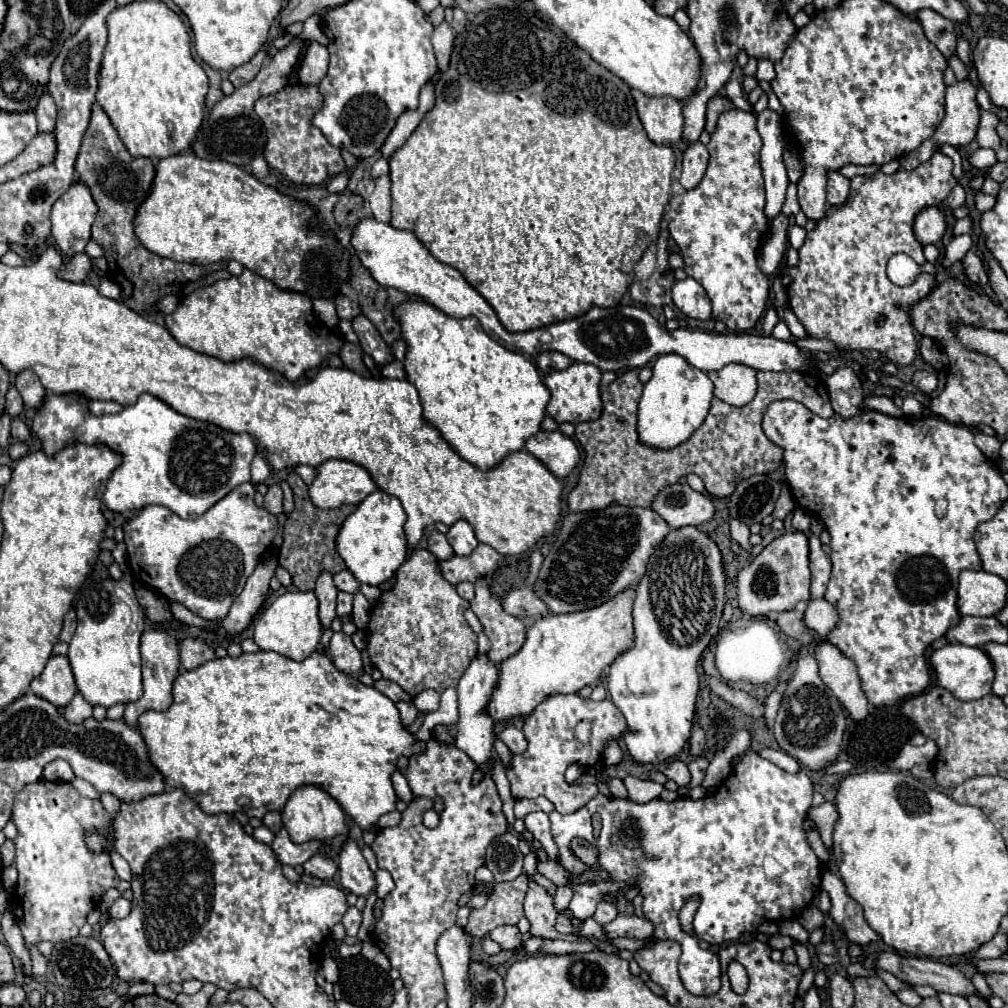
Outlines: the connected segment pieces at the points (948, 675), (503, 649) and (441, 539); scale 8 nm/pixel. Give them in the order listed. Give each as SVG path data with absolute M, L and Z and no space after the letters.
M950 643L940 649L936 649L930 657L930 663L936 671L936 679L944 689L950 689L954 697L962 701L974 701L982 699L992 691L992 681L994 681L994 663L990 655L982 647L968 647L962 643Z
M482 581L476 583L476 597L470 601L470 609L482 621L484 633L490 639L492 647L486 653L488 659L496 663L496 667L500 667L504 659L516 655L524 645L526 641L524 623L518 617L508 615L502 609L502 603L490 595L488 585L484 585Z
M434 531L434 533L430 535L430 539L428 539L428 549L430 549L440 561L446 561L446 559L450 559L450 557L454 555L454 549L450 547L446 535L442 535L440 531Z

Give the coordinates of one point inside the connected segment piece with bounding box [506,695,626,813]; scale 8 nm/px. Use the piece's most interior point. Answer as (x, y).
(539, 770)

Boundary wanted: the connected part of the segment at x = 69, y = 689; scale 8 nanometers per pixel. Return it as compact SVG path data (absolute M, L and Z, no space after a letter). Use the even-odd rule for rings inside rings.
M50 657L40 677L32 679L30 689L38 697L50 701L52 705L66 707L76 693L76 683L74 683L74 675L72 675L68 657Z

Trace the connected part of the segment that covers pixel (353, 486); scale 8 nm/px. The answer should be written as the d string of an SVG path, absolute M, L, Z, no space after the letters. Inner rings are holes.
M330 459L316 469L318 475L310 485L310 497L320 509L336 509L350 503L358 505L378 489L370 473L352 461Z

